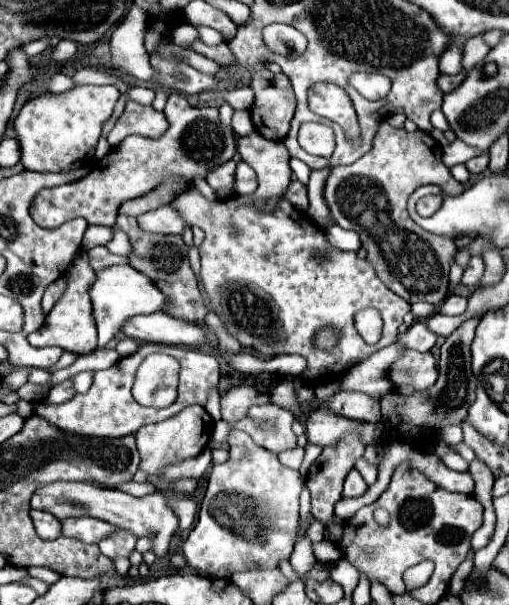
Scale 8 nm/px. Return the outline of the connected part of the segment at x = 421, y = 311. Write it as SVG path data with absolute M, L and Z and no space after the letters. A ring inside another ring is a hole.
M414 303L412 304L412 313L416 319L428 319L432 315L436 315L438 305L430 305L430 303Z

